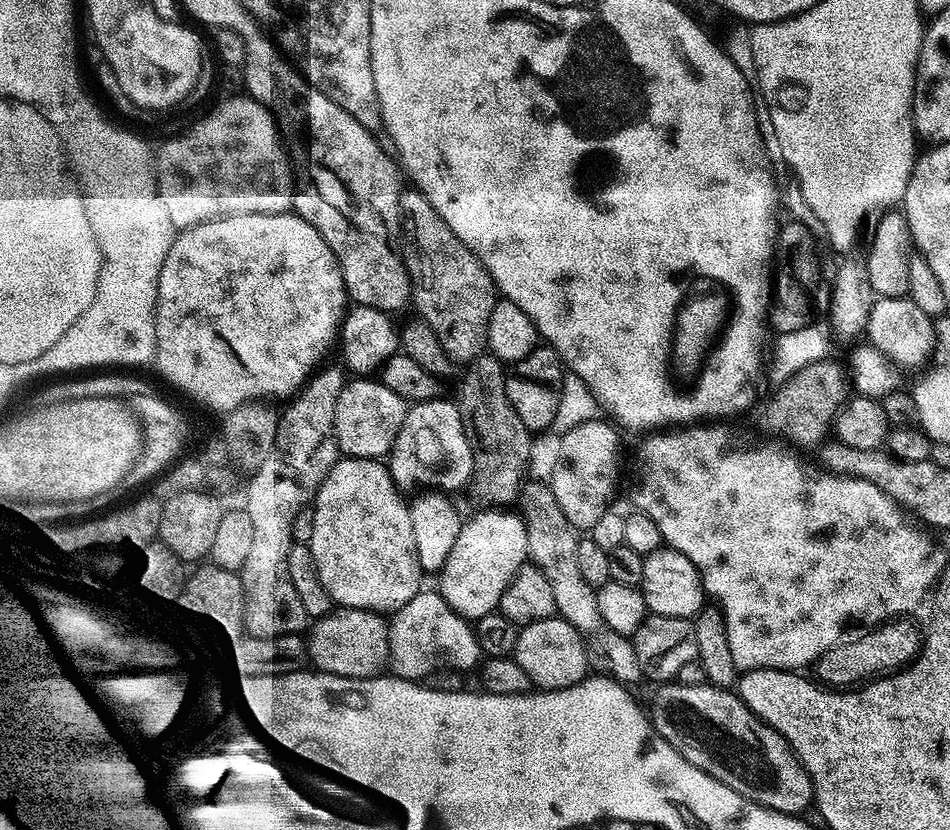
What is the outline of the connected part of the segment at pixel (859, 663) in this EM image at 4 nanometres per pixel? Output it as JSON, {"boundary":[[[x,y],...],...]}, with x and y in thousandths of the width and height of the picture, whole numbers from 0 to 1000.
{"boundary":[[[941,745],[911,760],[914,763],[899,771],[886,771],[878,777],[859,796],[860,818],[878,829],[891,829],[959,799],[967,787],[971,766],[956,747],[959,746]]]}

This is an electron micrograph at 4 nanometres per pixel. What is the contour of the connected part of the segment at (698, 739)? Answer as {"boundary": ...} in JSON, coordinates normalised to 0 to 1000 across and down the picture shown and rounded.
{"boundary":[[[699,822],[692,829],[695,830],[687,836],[686,853],[684,852],[686,873],[691,877],[693,884],[697,884],[697,889],[701,889],[701,894],[705,894],[705,899],[709,899],[709,904],[714,904],[714,908],[718,908],[718,913],[722,913],[731,923],[735,923],[735,928],[747,933],[756,942],[768,947],[768,952],[777,952],[777,957],[781,957],[785,963],[793,964],[795,969],[801,969],[811,976],[819,976],[820,978],[828,978],[831,981],[846,981],[846,977],[853,973],[853,970],[856,967],[855,943],[848,933],[848,928],[844,923],[844,918],[836,908],[836,904],[827,894],[827,889],[823,889],[823,884],[819,884],[819,880],[815,880],[806,870],[802,870],[802,865],[795,863],[779,845],[779,840],[774,833],[765,829],[755,829],[753,824],[746,824],[744,822],[733,827],[724,827],[715,822]]]}

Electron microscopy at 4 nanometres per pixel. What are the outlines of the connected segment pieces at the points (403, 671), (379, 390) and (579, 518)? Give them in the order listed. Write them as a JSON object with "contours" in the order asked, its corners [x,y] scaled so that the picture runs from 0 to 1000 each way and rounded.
{"contours":[[[[444,711],[427,730],[423,730],[417,737],[412,739],[408,754],[408,805],[412,813],[423,819],[445,820],[446,814],[462,811],[464,807],[489,807],[500,806],[506,799],[507,787],[498,753],[477,735],[466,720],[462,712]]],[[[367,457],[362,469],[356,475],[356,484],[352,494],[355,518],[353,539],[363,551],[376,554],[407,551],[419,528],[419,518],[427,504],[431,490],[431,483],[424,482],[419,475],[415,475],[415,470],[411,470],[405,463],[395,457]]],[[[628,504],[611,510],[591,524],[587,552],[579,577],[584,602],[592,611],[596,627],[613,641],[620,640],[634,619],[643,613],[653,571],[652,519],[641,507],[635,506]]]]}

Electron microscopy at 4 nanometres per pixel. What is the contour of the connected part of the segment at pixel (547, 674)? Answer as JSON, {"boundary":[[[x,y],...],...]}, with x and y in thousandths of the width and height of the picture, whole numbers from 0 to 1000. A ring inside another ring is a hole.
{"boundary":[[[586,741],[574,747],[563,747],[560,752],[554,752],[547,757],[541,794],[545,798],[545,802],[549,802],[549,807],[554,807],[554,812],[559,817],[561,825],[575,834],[604,827],[611,819],[616,818],[621,810],[621,792],[608,759],[604,759],[604,754],[600,754],[600,749],[591,747]]]}

